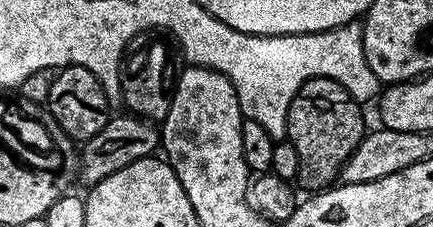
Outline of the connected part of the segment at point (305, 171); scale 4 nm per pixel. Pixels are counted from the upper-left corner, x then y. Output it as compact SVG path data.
M296 98L289 106L286 138L295 145L295 151L299 156L299 173L296 178L298 186L307 189L306 192L316 193L326 190L336 182L342 164L365 138L367 126L365 127L362 113L364 110L354 100L343 99L321 114L313 103L301 109L301 102L300 98Z

